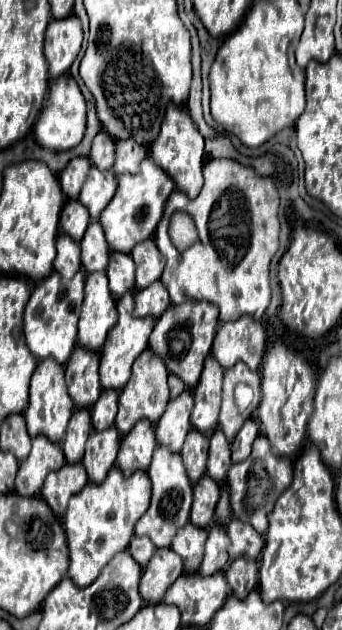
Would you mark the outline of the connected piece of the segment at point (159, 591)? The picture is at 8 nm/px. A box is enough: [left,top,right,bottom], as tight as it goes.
[140,549,184,603]

